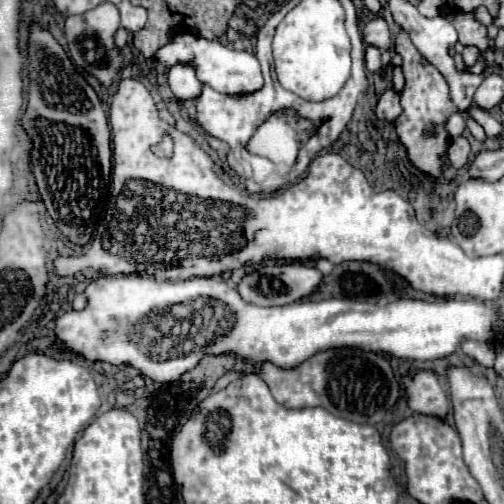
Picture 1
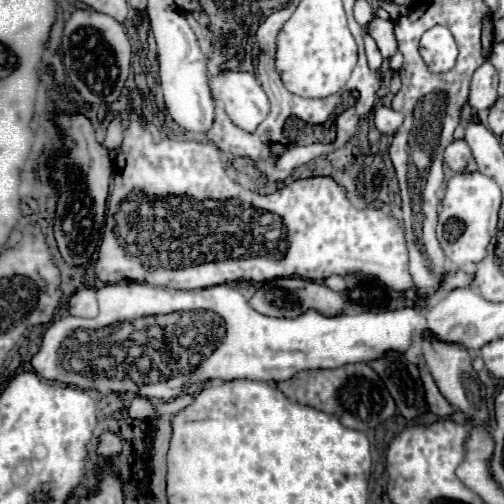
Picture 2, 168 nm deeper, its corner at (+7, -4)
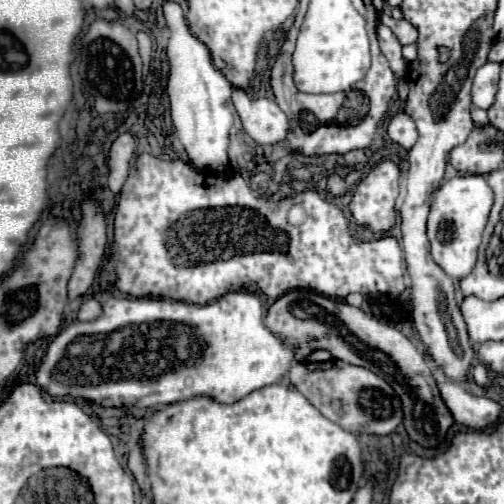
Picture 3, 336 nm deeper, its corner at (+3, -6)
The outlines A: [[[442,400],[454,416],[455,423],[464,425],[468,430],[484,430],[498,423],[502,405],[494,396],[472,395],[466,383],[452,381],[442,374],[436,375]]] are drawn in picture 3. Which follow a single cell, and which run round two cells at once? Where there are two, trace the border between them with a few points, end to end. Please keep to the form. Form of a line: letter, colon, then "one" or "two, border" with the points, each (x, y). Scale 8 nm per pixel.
A: one

